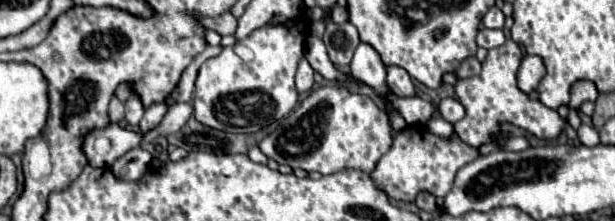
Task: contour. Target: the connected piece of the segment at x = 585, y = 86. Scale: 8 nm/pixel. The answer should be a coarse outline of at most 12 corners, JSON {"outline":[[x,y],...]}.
{"outline":[[582,80],[572,86],[570,106],[578,110],[582,102],[598,98],[596,86]]}

